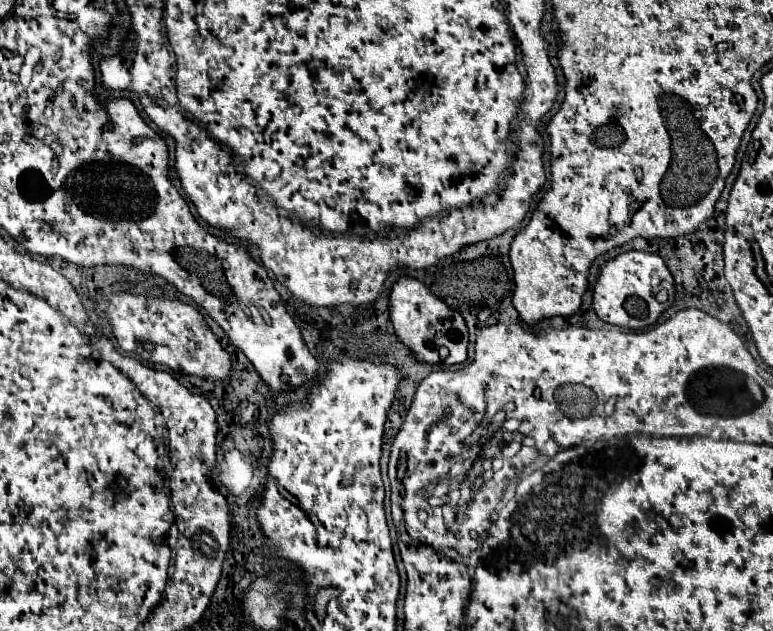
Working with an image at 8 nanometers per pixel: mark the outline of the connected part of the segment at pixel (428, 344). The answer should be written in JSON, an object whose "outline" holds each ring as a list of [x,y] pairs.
{"outline":[[[402,277],[392,293],[390,293],[390,317],[396,331],[396,337],[404,347],[408,347],[418,363],[438,365],[440,347],[448,347],[450,357],[446,357],[446,365],[460,365],[466,361],[468,349],[468,329],[458,311],[452,311],[438,297],[434,297],[420,281]]]}

